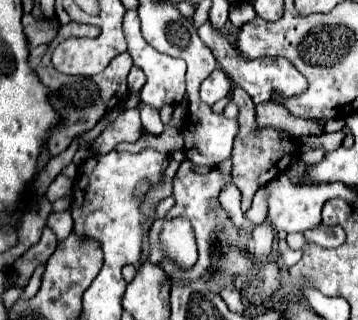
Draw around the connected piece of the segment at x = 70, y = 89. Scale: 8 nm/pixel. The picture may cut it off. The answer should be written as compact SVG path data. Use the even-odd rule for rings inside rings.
M67 24L67 26L61 26L57 38L49 44L49 50L47 54L43 56L43 60L39 62L39 66L35 68L35 72L39 74L41 82L49 88L53 88L53 96L51 96L51 104L61 112L63 116L63 124L53 130L53 134L49 136L49 152L51 156L57 156L61 154L75 136L91 130L99 120L101 116L105 116L109 110L113 110L121 98L125 98L125 94L129 92L127 88L127 74L133 66L131 62L131 56L127 52L119 54L117 58L111 60L111 66L107 66L101 74L95 74L95 76L85 76L85 78L73 78L73 76L65 76L65 74L59 74L53 64L51 64L51 54L53 50L65 40L65 38L77 38L87 37L95 38L101 33L101 30L97 26L91 26L91 24Z

